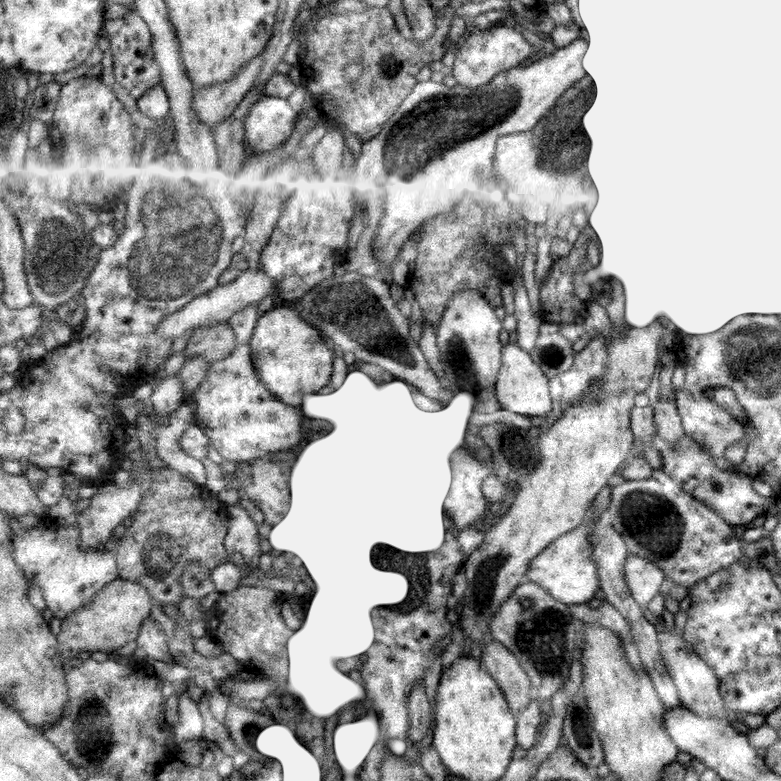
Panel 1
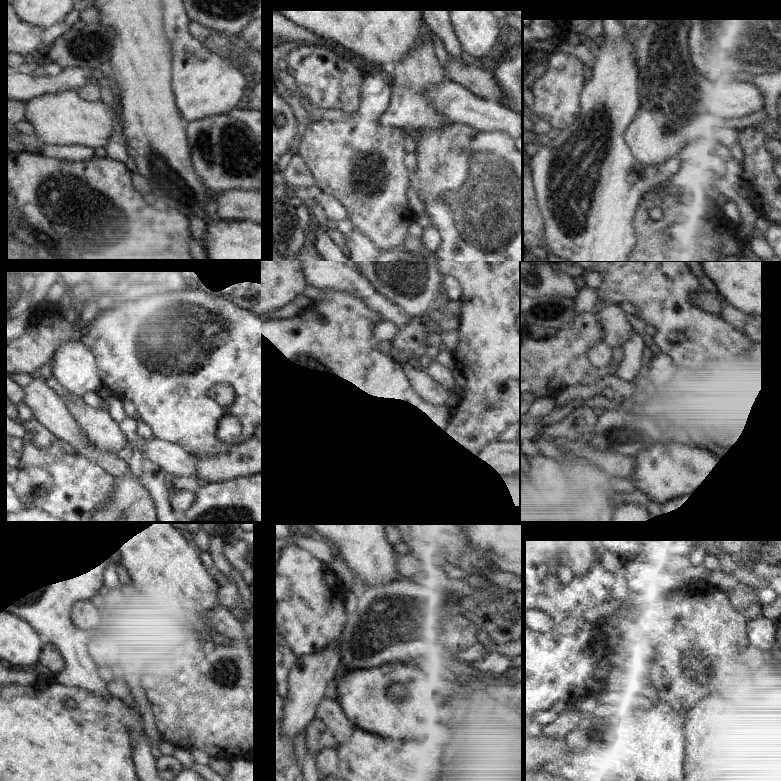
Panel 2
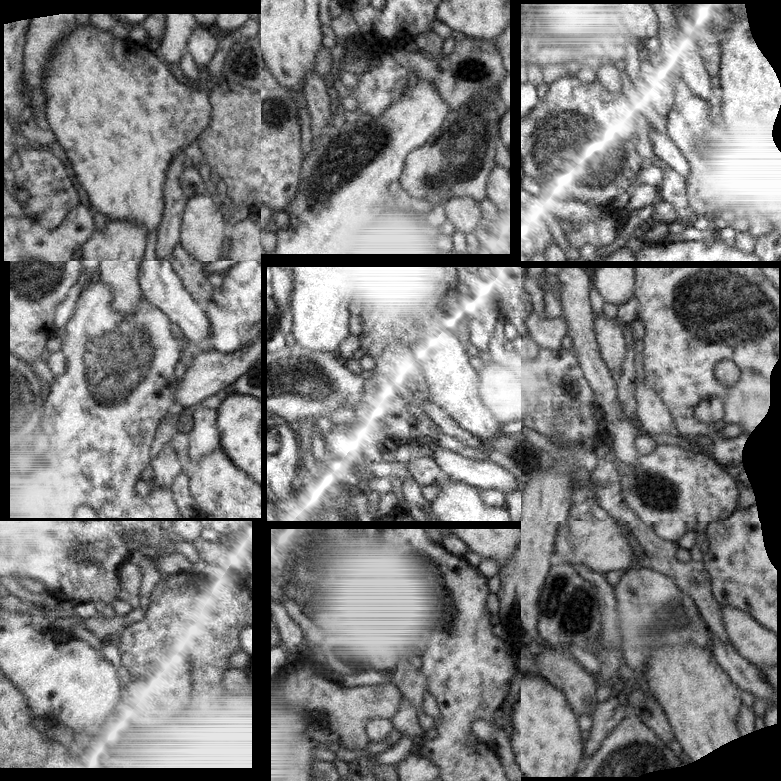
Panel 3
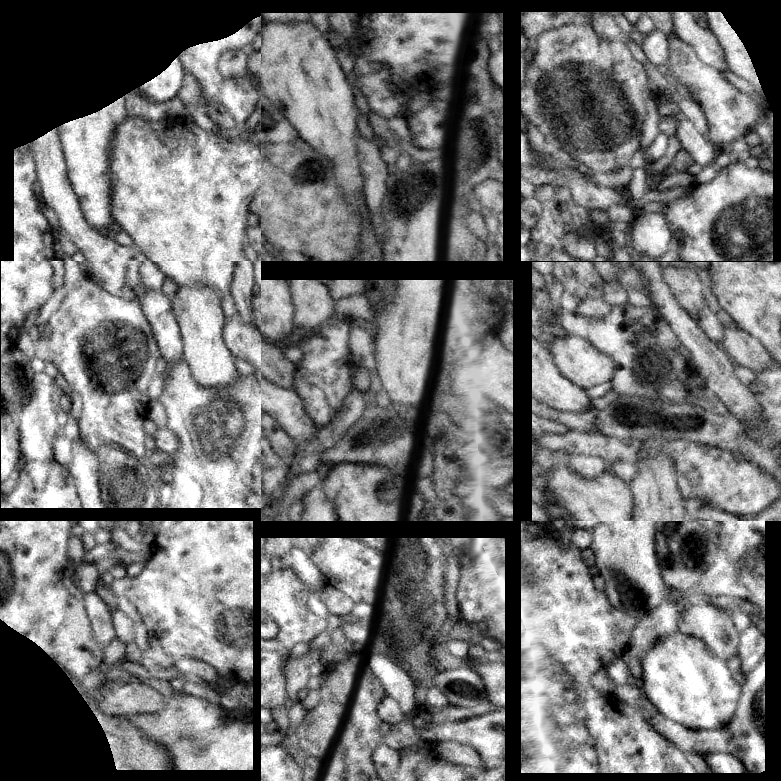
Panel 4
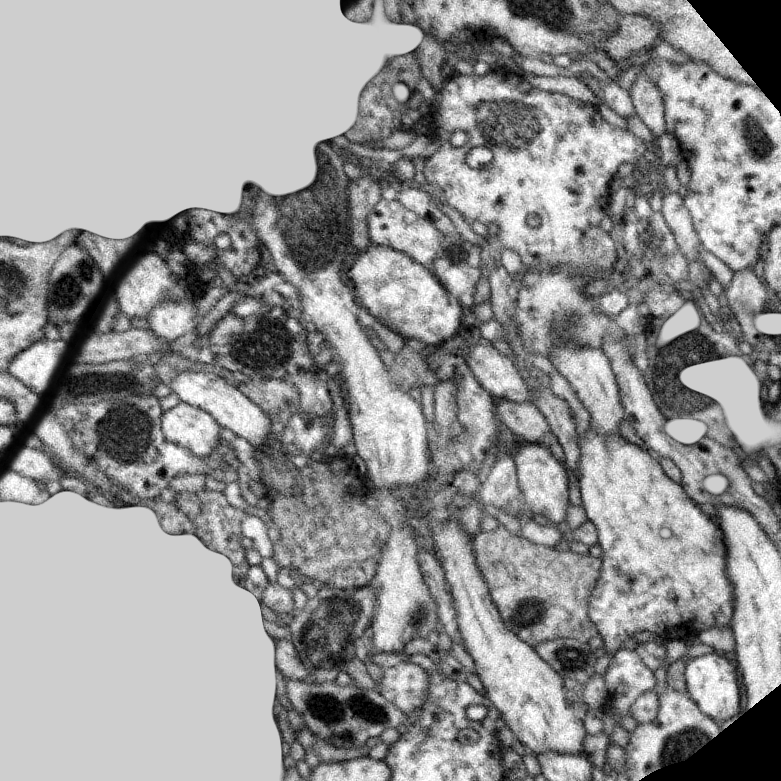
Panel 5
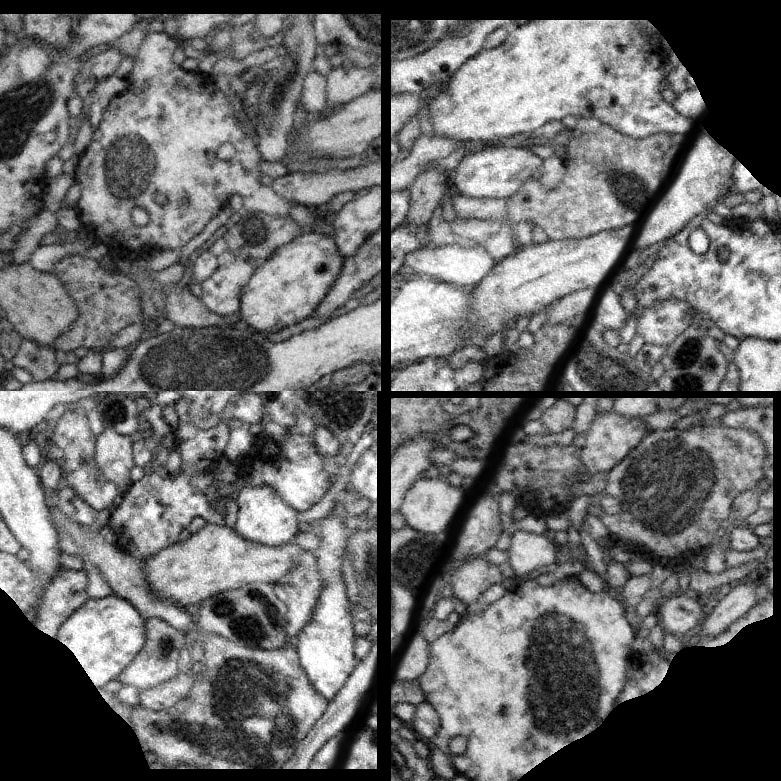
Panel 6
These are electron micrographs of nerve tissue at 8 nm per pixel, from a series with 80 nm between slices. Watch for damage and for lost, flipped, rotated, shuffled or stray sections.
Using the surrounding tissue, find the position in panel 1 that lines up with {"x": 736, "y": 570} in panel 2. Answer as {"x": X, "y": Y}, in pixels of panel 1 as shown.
{"x": 255, "y": 520}

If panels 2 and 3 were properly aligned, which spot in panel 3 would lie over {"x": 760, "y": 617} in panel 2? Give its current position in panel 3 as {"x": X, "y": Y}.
{"x": 277, "y": 643}

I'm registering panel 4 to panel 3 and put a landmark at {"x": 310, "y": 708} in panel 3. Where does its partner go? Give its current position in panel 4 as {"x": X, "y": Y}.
{"x": 438, "y": 747}

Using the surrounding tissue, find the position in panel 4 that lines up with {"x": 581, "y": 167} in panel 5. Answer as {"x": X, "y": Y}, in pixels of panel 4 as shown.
{"x": 176, "y": 578}

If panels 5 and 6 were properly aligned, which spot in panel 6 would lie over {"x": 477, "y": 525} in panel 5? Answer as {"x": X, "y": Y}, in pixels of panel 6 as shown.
{"x": 540, "y": 239}

